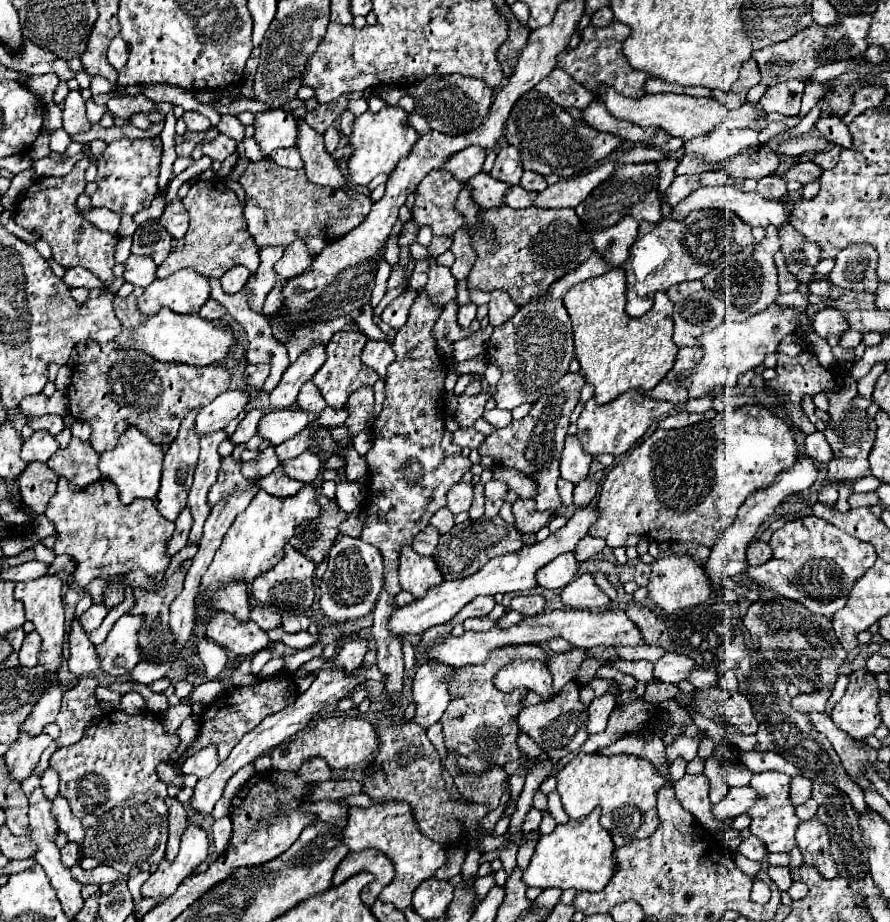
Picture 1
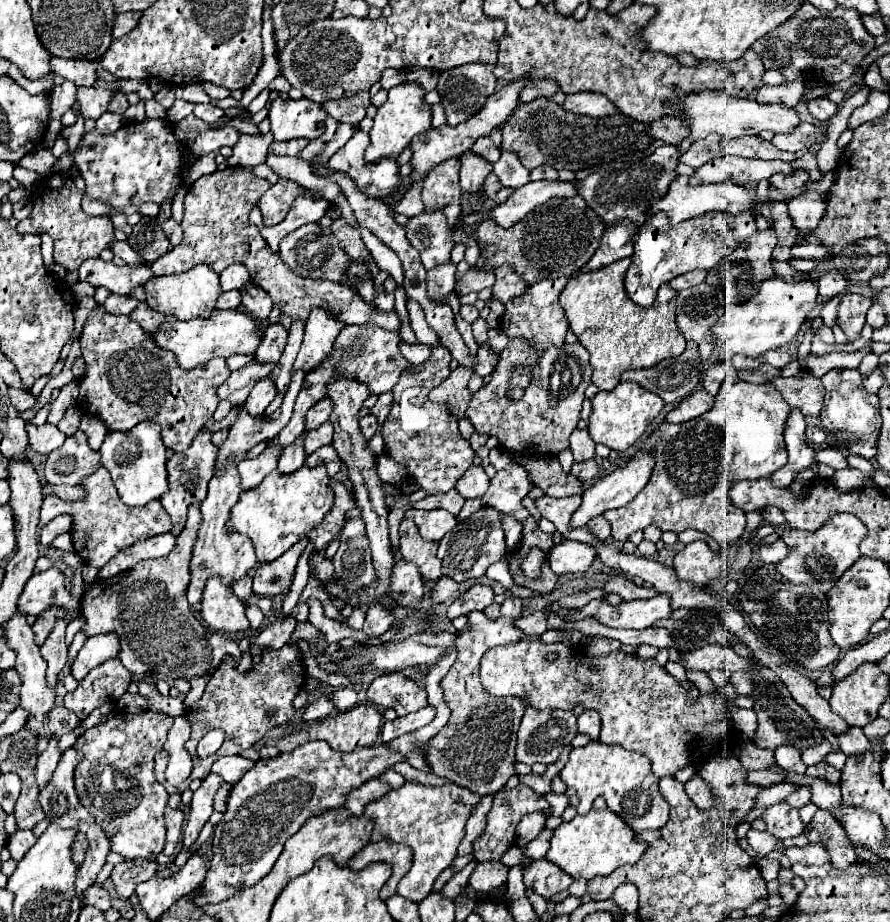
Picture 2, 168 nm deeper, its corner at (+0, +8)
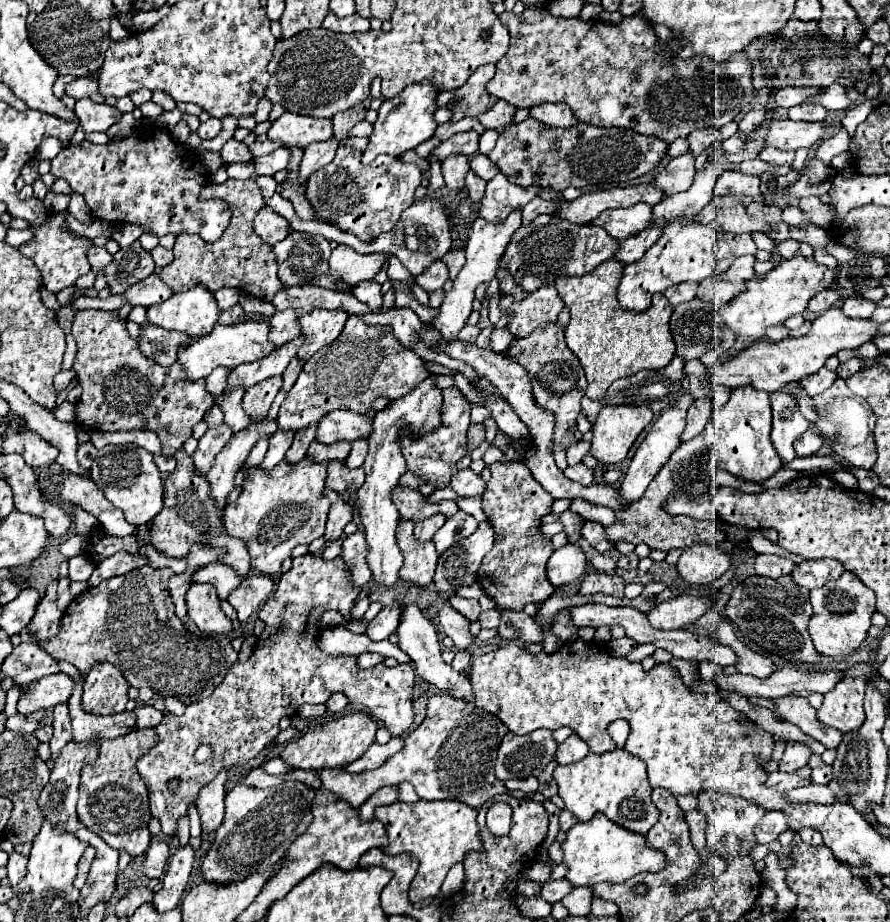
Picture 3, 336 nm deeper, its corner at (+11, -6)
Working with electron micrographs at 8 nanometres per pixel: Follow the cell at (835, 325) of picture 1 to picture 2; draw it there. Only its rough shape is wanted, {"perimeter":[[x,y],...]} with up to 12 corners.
{"perimeter":[[847,293],[837,305],[837,325],[847,343],[859,337],[869,297]]}

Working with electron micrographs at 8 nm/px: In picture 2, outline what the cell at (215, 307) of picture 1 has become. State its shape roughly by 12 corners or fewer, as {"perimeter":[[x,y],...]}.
{"perimeter":[[225,291],[217,299],[217,309],[237,309],[239,291]]}

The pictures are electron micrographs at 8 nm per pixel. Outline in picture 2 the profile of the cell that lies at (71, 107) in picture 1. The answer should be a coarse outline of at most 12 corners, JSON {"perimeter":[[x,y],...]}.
{"perimeter":[[77,87],[83,119],[99,119],[109,105],[107,89]]}

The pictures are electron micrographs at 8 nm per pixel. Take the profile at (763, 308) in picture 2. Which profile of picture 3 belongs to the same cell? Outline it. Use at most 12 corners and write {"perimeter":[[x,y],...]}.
{"perimeter":[[798,251],[720,315],[728,329],[760,341],[768,327],[804,313],[836,271]]}

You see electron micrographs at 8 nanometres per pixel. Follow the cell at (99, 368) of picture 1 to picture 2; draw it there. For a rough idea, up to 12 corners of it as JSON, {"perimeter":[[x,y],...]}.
{"perimeter":[[89,313],[77,407],[187,449],[231,375],[189,371],[127,315]]}

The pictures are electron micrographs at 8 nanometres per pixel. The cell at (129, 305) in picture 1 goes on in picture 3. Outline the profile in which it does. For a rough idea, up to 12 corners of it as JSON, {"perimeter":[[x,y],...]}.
{"perimeter":[[142,327],[140,351],[160,363],[172,365],[178,349],[190,337]]}

